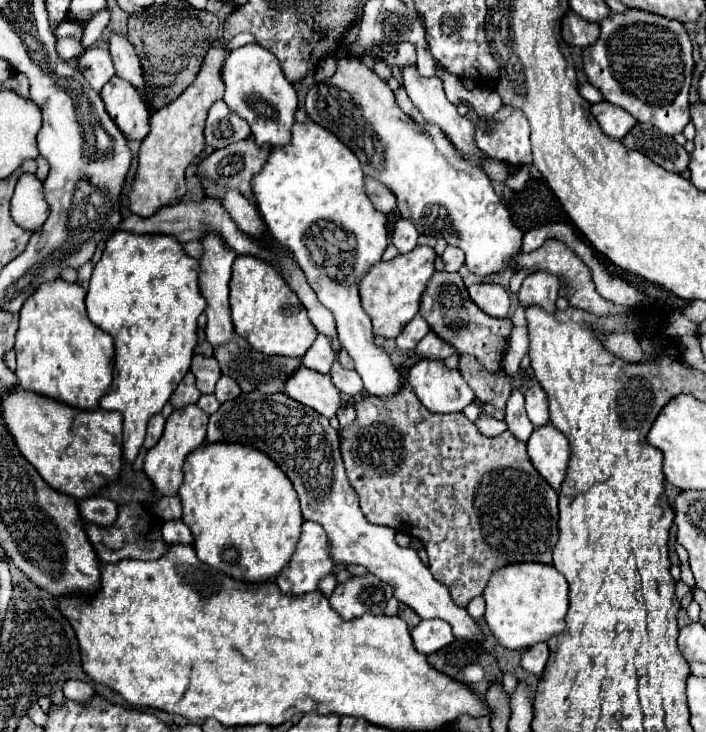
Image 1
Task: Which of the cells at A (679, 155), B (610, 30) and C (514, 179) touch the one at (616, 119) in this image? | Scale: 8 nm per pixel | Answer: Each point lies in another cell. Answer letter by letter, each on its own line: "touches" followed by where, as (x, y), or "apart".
A: touches (627, 130)
B: touches (622, 108)
C: apart

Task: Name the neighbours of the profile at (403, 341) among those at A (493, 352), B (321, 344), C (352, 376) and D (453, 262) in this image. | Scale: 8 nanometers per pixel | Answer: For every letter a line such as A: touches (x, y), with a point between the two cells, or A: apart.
A: touches (426, 320)
B: apart
C: apart
D: apart

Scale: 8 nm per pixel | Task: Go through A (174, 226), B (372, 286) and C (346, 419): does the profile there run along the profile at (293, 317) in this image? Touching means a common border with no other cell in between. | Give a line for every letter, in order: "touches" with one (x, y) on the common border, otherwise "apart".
A: touches (256, 255)
B: apart
C: apart

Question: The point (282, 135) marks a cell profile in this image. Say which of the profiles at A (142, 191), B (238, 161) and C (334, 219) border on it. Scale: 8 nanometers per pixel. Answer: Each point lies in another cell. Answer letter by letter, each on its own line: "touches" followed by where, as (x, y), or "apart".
A: touches (221, 75)
B: touches (258, 143)
C: touches (289, 138)

